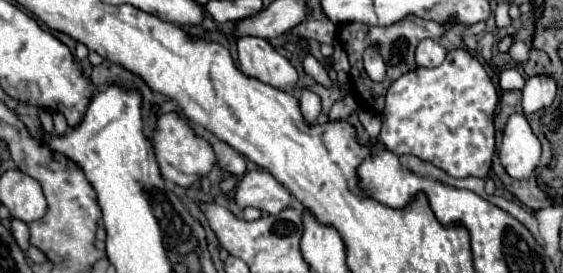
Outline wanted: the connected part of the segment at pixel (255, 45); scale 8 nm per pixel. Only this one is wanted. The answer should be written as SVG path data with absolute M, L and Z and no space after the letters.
M238 38L238 62L246 76L278 90L292 92L298 82L296 68L262 38Z

